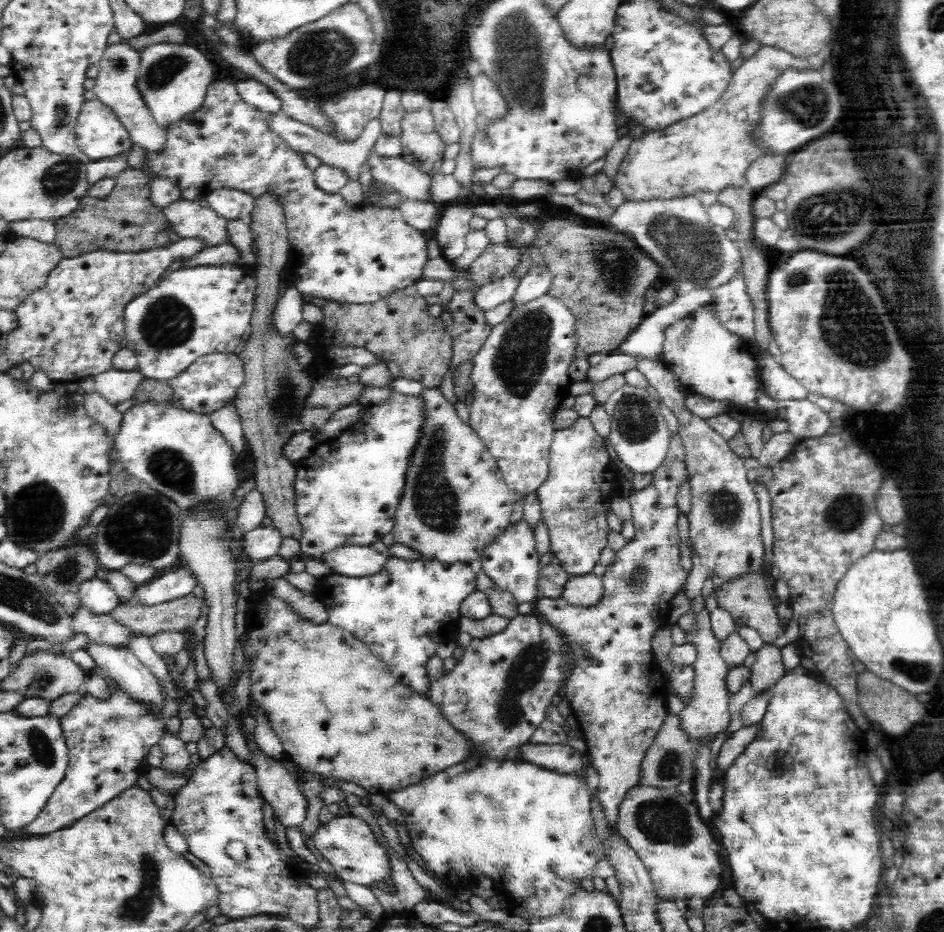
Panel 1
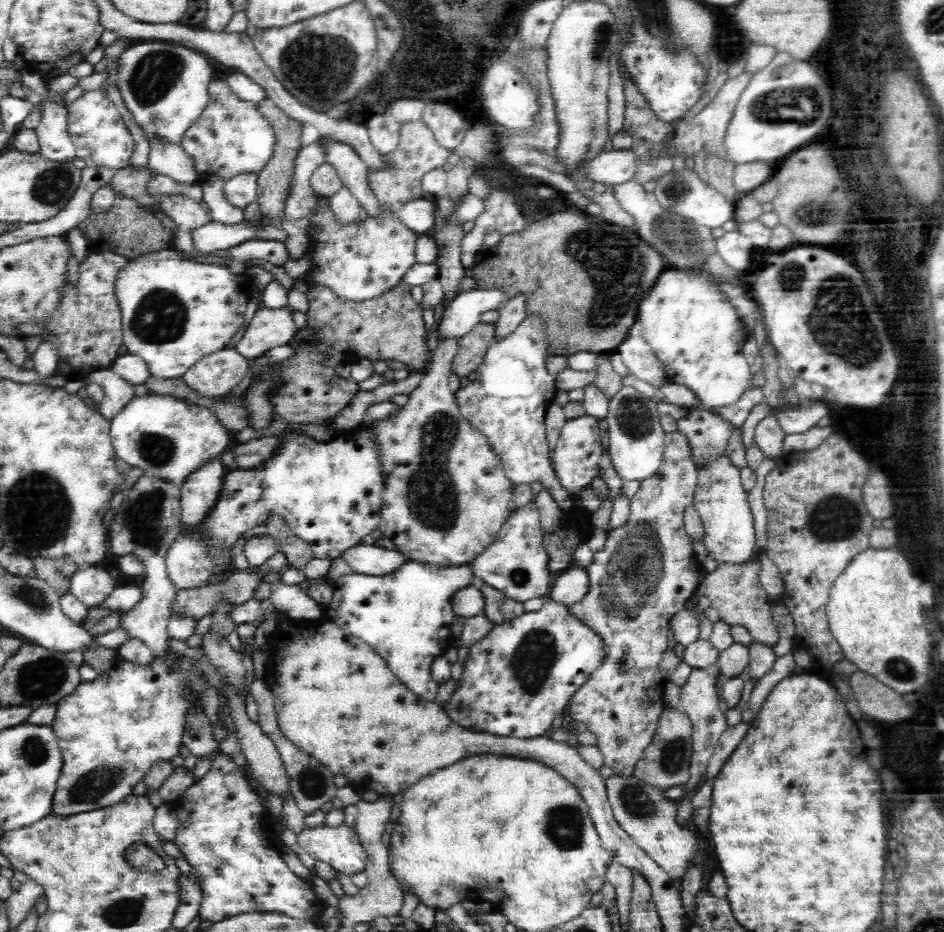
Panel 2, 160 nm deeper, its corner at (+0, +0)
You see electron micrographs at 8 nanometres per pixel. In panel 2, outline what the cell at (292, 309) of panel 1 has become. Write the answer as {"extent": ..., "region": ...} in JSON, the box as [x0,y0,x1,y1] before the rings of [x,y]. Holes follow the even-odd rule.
{"extent":[232,306,296,361],"region":[[[290,306],[278,310],[261,307],[232,344],[238,354],[252,361],[270,348],[286,344],[296,330]]]}

